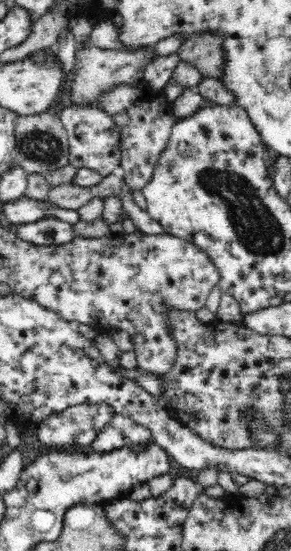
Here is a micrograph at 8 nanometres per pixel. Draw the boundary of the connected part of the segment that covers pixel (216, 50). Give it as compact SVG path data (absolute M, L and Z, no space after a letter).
M204 33L190 36L178 49L182 61L193 64L204 77L221 80L225 73L224 35Z

